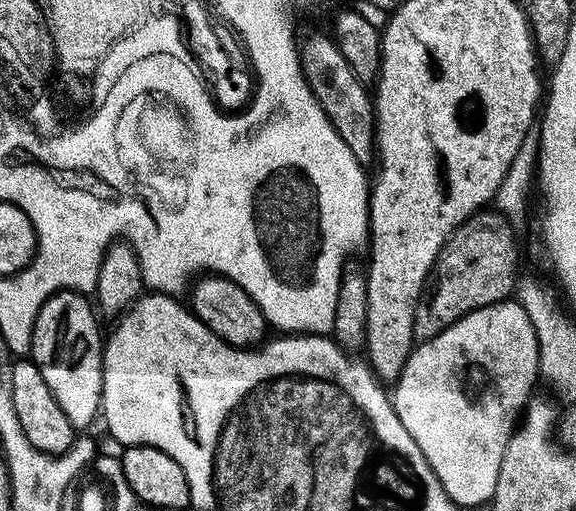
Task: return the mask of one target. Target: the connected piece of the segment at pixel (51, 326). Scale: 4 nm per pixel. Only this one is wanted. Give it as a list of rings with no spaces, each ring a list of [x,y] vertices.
[[[63,290],[49,296],[34,320],[30,352],[34,365],[44,374],[48,390],[60,402],[60,410],[68,414],[76,430],[86,430],[102,407],[102,353],[104,332],[98,329],[95,309],[78,290]]]

